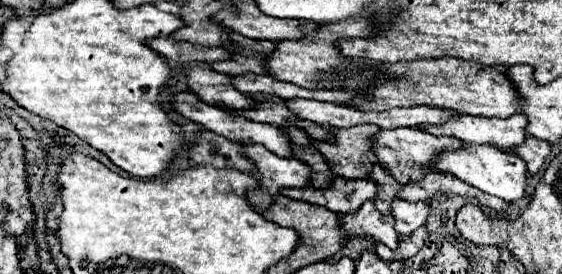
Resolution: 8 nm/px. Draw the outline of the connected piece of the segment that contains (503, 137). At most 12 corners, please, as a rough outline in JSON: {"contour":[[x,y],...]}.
{"contour":[[525,115],[451,117],[419,125],[433,135],[511,149],[527,139]]}

